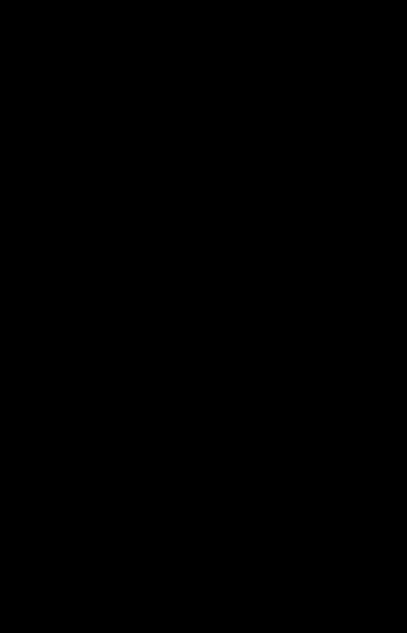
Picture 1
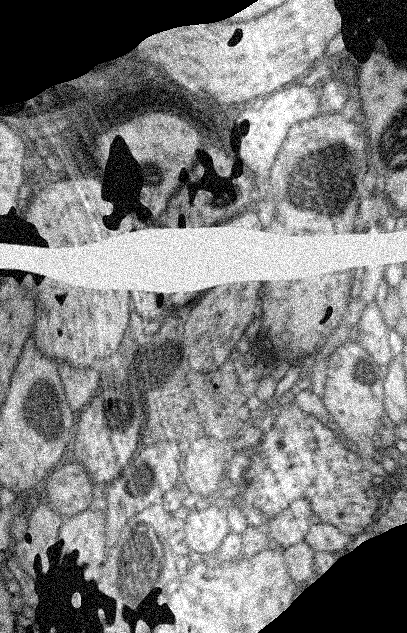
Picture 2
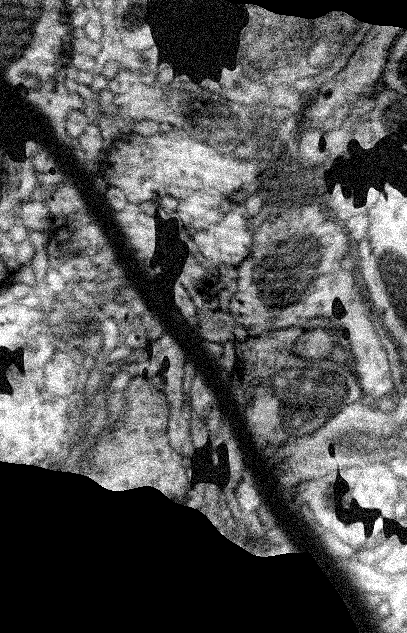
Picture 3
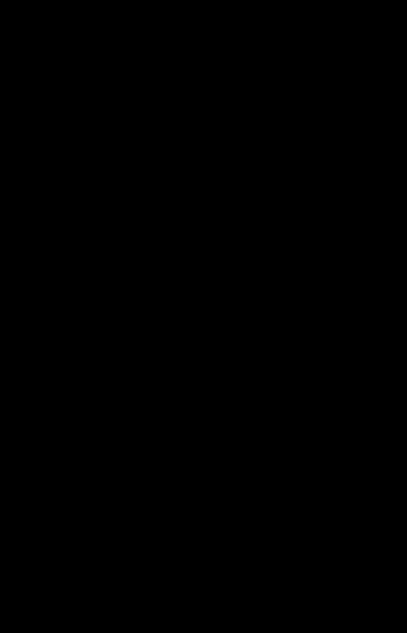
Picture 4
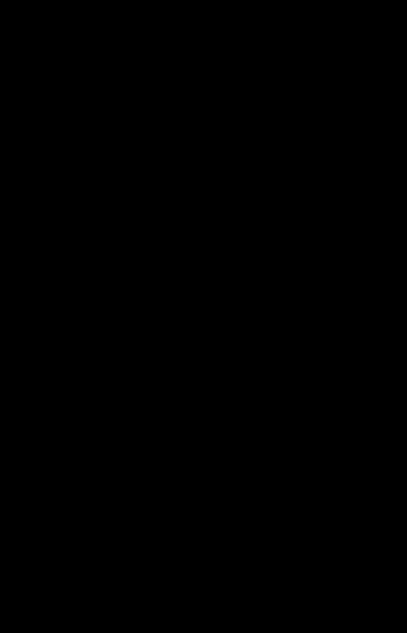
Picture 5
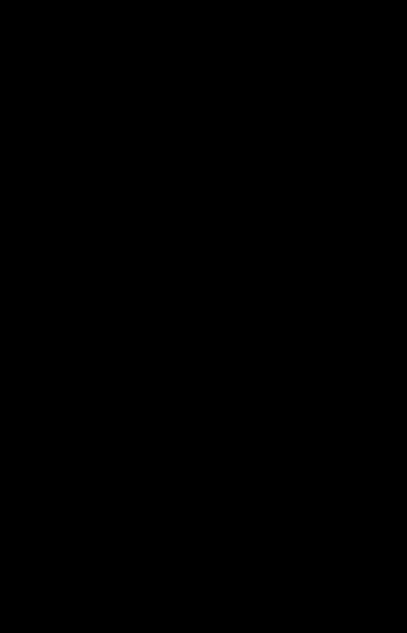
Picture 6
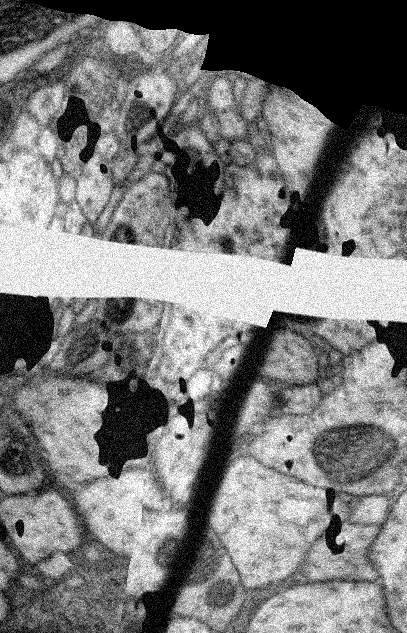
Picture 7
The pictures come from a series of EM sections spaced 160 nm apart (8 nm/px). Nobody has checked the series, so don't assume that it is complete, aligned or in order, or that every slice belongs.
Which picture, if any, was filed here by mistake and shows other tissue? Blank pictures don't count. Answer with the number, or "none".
3

